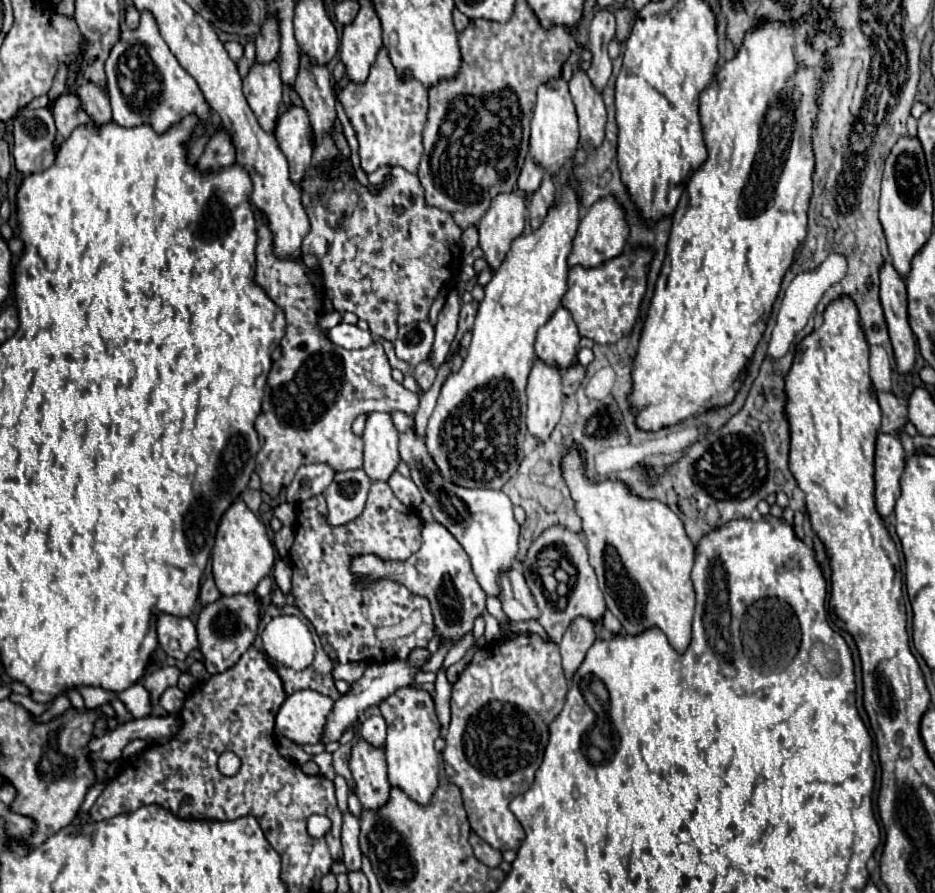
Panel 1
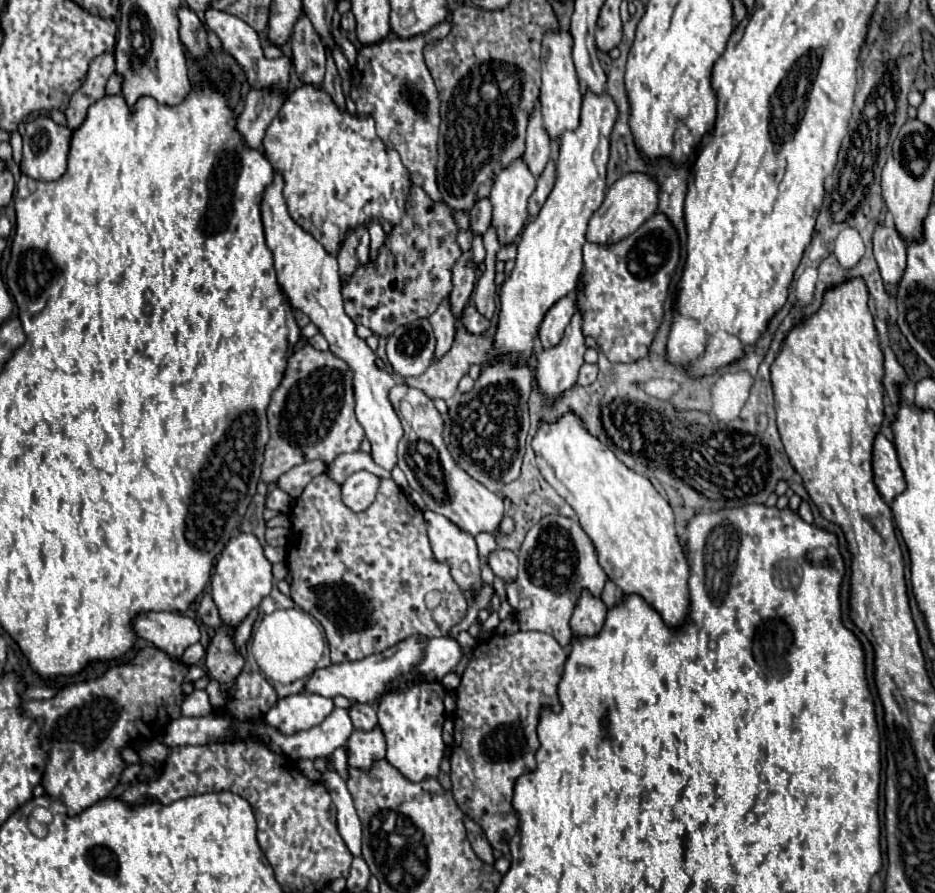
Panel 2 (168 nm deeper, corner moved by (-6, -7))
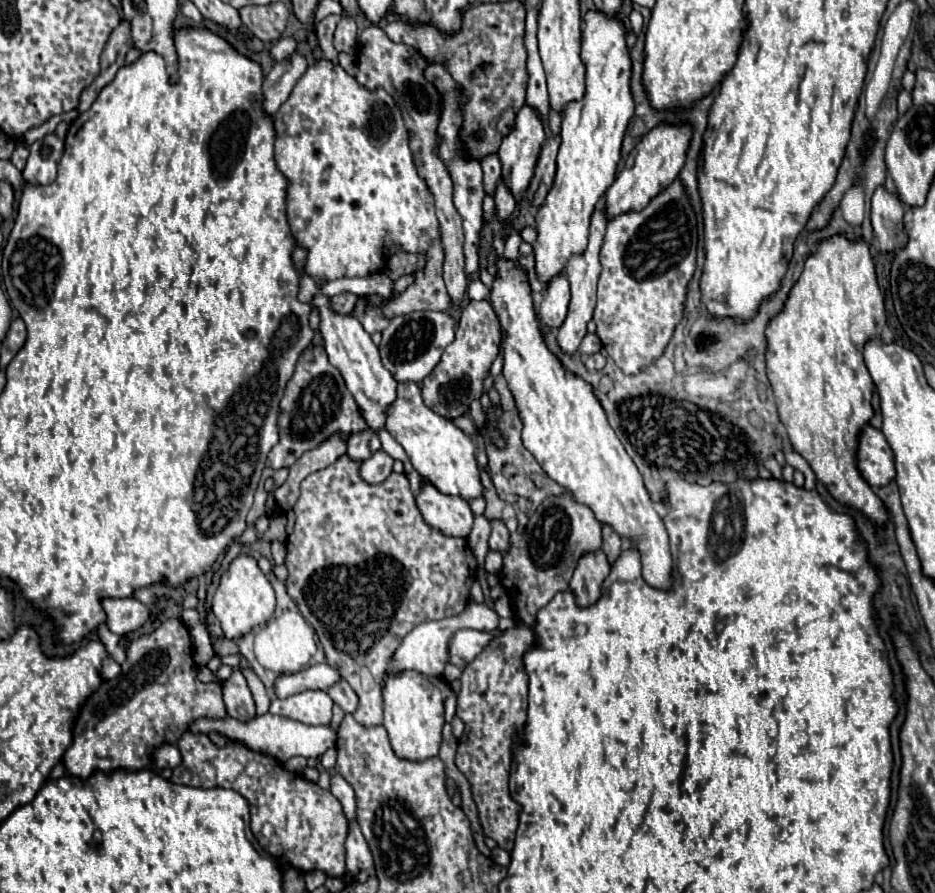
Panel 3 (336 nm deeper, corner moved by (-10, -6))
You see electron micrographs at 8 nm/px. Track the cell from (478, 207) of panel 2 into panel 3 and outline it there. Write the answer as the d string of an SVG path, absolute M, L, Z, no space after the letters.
M497 154L485 158L481 162L481 166L483 166L483 186L485 186L485 194L487 196L493 196L495 190L497 190L499 178L501 178L501 164L499 164Z

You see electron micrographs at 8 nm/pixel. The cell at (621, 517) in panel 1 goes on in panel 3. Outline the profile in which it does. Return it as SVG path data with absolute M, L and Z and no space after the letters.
M491 250L489 262L497 266L497 280L491 286L491 306L507 332L503 340L505 362L503 376L515 396L523 420L523 444L535 456L539 466L563 486L575 502L591 508L597 522L609 524L623 542L635 548L641 556L643 580L657 590L673 586L673 558L663 518L653 508L653 498L645 488L643 476L635 462L609 428L607 416L593 396L593 388L565 372L561 362L547 350L543 332L535 318L533 298L525 276L515 262L497 260Z

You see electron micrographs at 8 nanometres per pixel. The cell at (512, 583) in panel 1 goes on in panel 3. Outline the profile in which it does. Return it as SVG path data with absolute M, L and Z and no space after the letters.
M493 520L491 526L493 526L493 532L491 532L491 538L489 538L489 548L507 554L509 548L511 548L511 540L509 540L507 526L501 520Z

